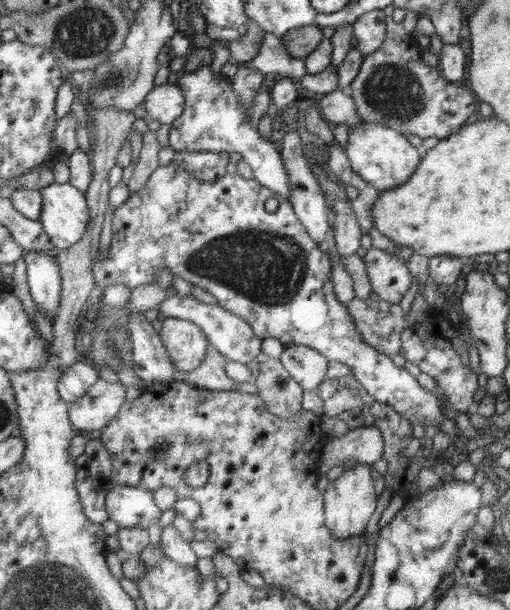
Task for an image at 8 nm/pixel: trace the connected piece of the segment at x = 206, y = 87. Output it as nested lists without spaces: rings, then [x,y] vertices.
[[[210,66],[182,74],[177,84],[184,91],[187,102],[183,115],[171,125],[170,146],[176,152],[237,152],[252,169],[253,179],[289,202],[289,185],[282,157],[269,141],[260,137],[255,127],[243,120],[244,108],[239,105],[230,84],[219,73],[215,74]]]

